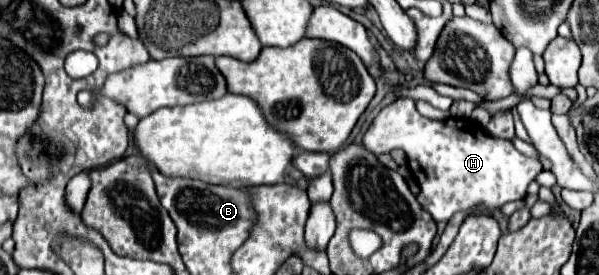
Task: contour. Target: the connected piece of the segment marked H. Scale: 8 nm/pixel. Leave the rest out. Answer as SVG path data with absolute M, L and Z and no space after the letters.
M400 98L385 106L365 132L363 144L377 156L391 152L391 148L401 148L407 154L409 168L421 186L417 200L435 222L447 222L455 212L471 210L473 206L481 206L483 214L491 214L493 208L521 200L527 194L529 182L543 170L537 160L517 152L511 140L485 134L483 126L475 120L431 120L421 116L409 98Z

